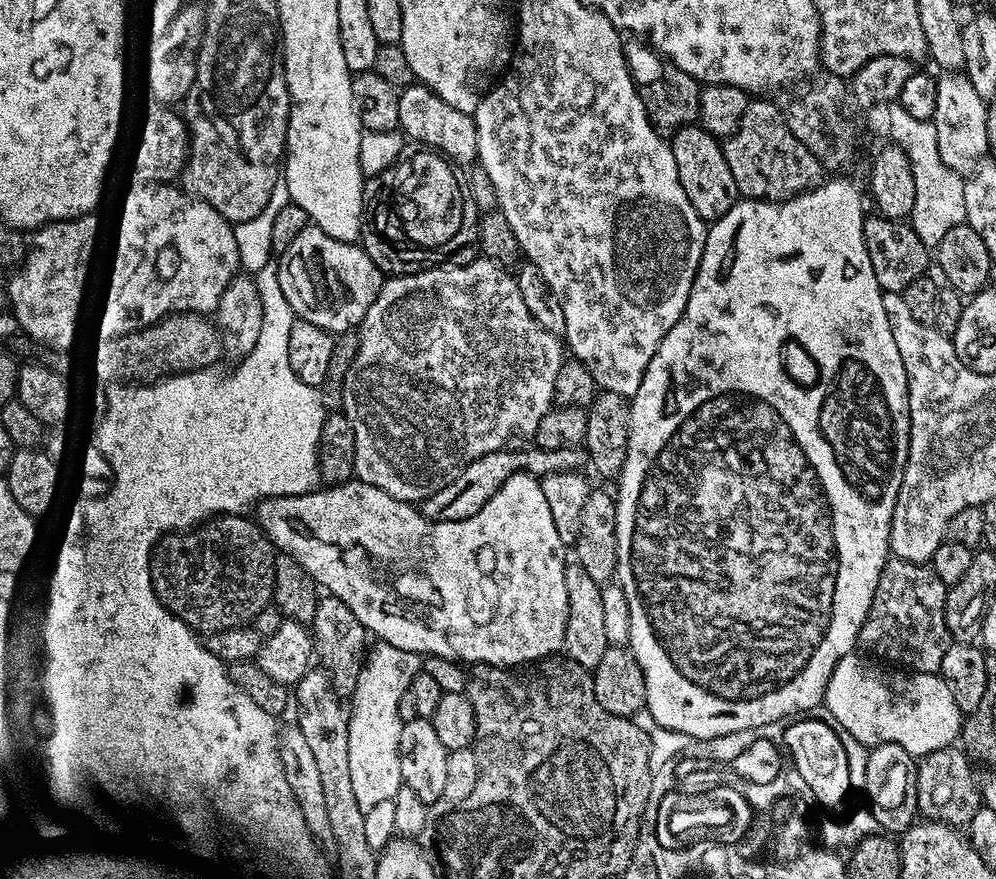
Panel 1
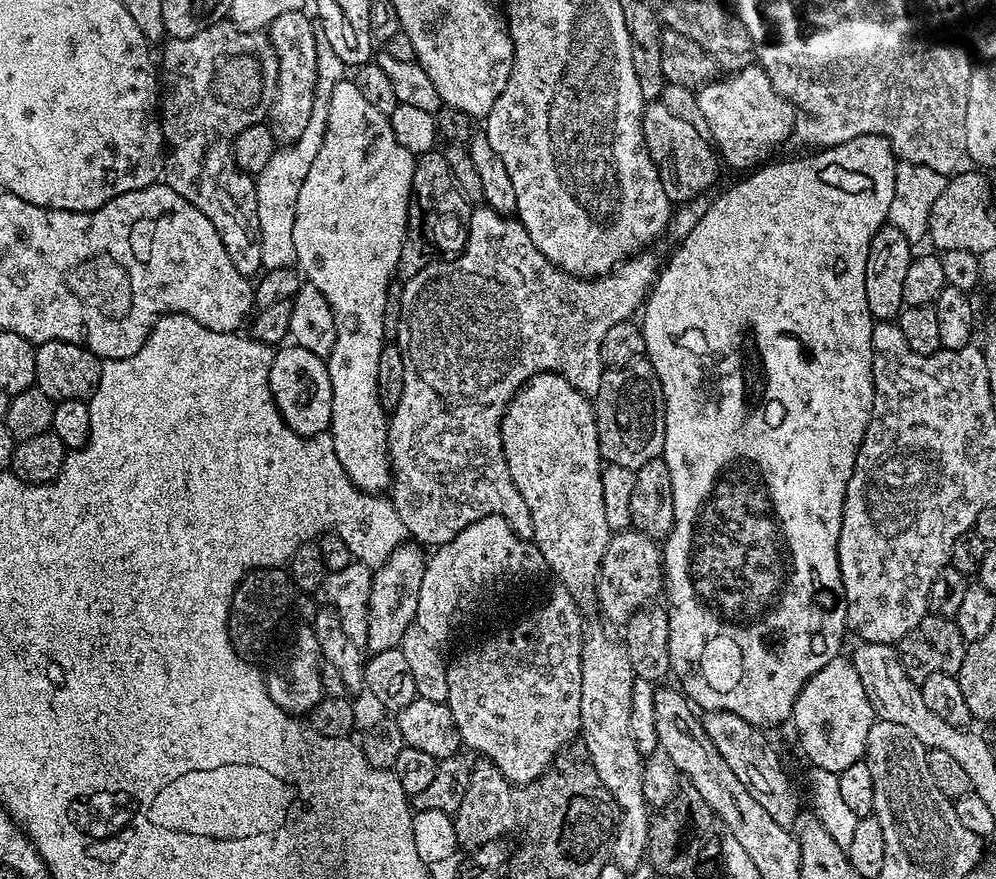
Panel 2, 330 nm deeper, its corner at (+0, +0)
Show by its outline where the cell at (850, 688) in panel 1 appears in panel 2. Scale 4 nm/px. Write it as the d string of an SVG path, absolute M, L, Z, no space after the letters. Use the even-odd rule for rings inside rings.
M848 658L826 662L818 674L804 683L790 717L791 723L796 723L805 754L813 760L811 763L837 774L846 770L846 766L854 766L854 762L865 759L870 726L877 719L876 710L862 686L862 678L858 678L858 670L854 670Z

